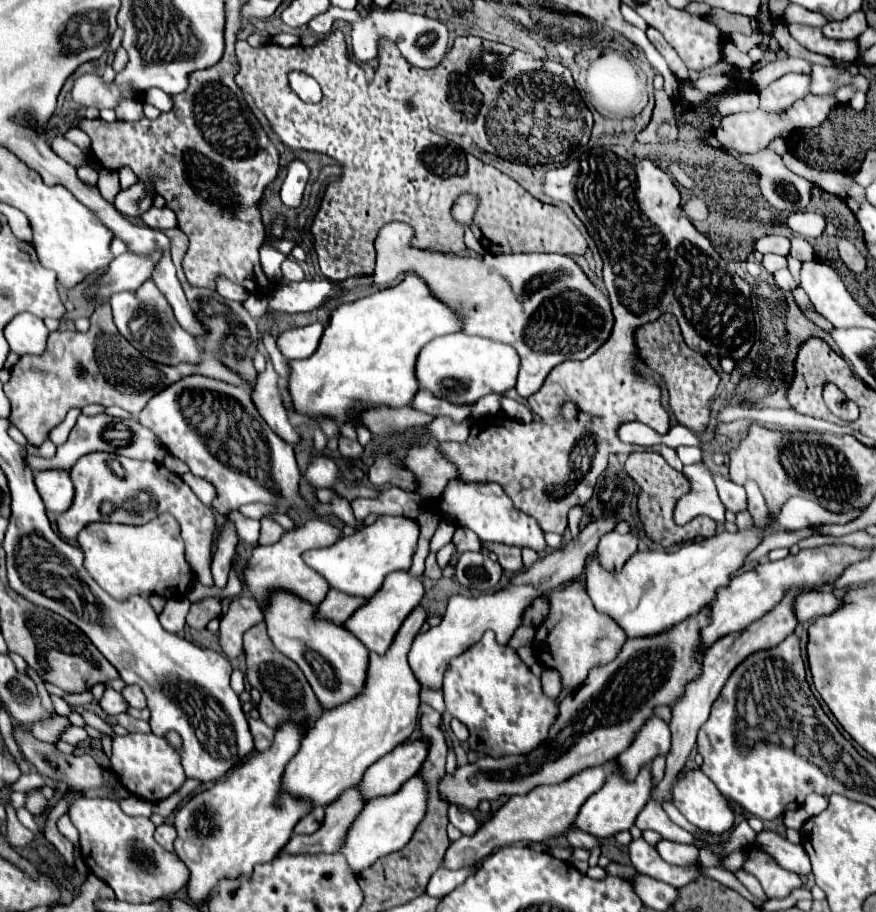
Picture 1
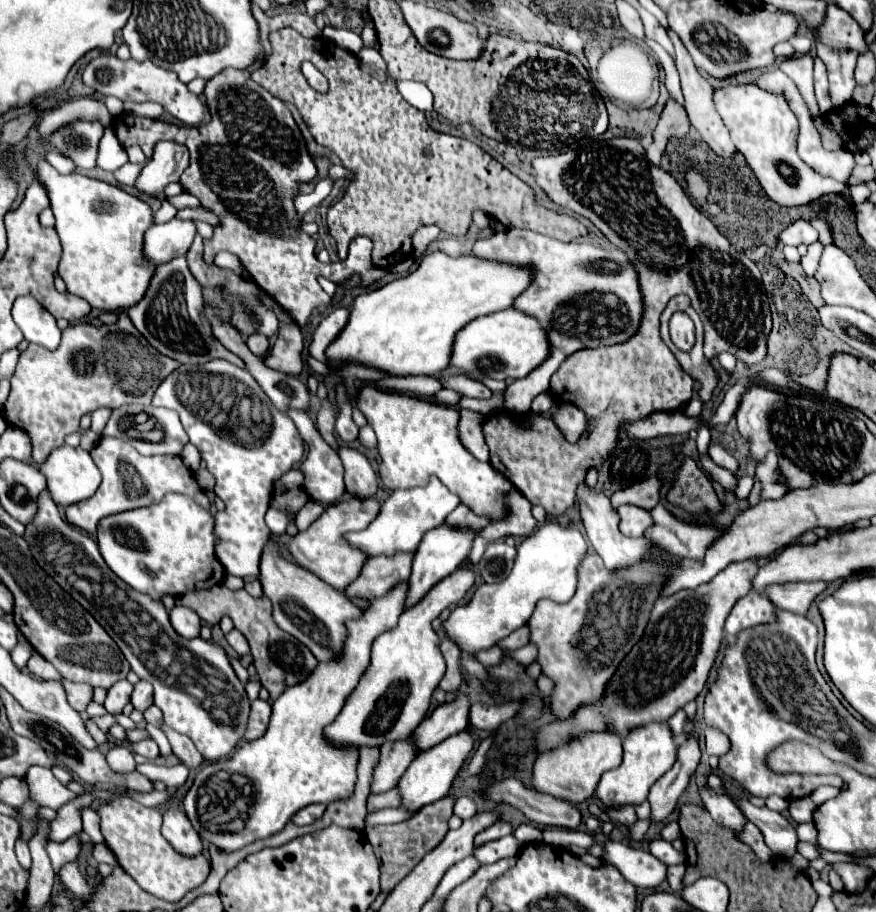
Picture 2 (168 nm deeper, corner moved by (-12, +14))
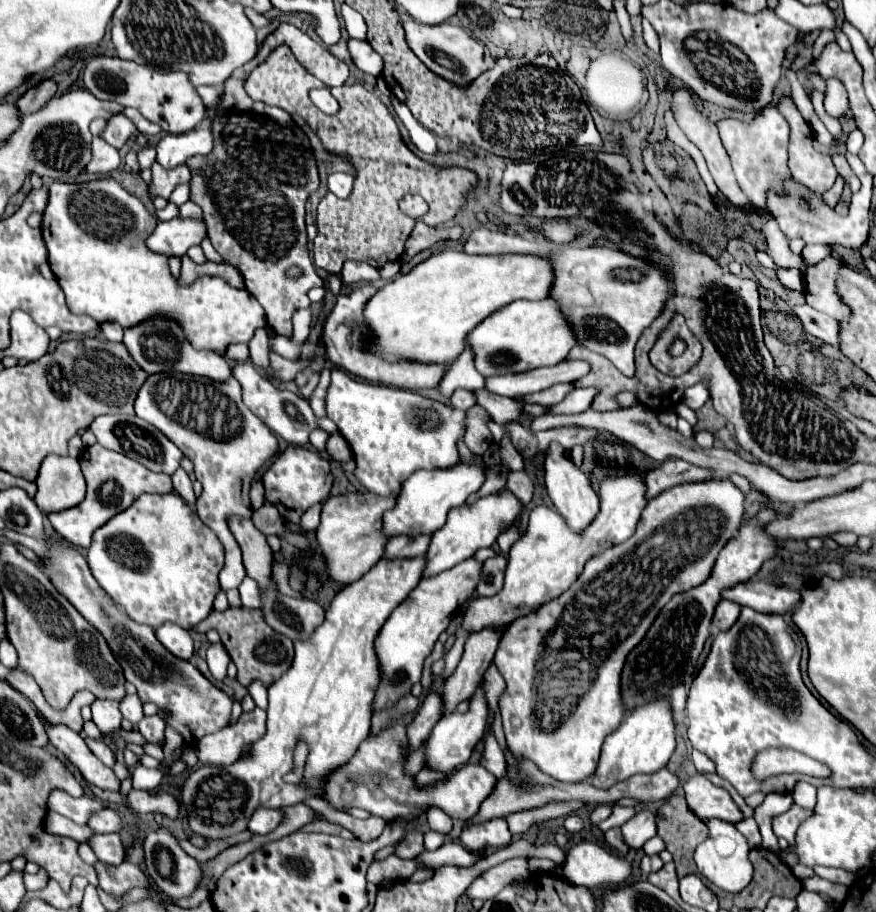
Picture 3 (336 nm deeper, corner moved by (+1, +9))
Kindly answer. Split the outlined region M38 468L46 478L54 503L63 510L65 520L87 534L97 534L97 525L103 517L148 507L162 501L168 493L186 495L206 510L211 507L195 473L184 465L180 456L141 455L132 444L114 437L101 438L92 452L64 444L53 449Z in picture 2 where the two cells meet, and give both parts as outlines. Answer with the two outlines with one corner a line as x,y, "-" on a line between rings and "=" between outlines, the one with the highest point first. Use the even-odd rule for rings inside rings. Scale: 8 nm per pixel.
103,437
92,449
91,457
101,473
102,482
92,497
63,509
65,520
87,534
97,534
97,525
103,517
148,507
153,505
153,502
162,501
168,493
186,495
200,507
210,510
208,495
198,484
195,473
184,465
180,456
145,456
129,442
114,437
=
64,444
57,449
53,449
38,468
46,478
48,492
54,503
62,510
92,497
96,493
100,482
102,482
101,473
94,464
91,452
82,449
80,446

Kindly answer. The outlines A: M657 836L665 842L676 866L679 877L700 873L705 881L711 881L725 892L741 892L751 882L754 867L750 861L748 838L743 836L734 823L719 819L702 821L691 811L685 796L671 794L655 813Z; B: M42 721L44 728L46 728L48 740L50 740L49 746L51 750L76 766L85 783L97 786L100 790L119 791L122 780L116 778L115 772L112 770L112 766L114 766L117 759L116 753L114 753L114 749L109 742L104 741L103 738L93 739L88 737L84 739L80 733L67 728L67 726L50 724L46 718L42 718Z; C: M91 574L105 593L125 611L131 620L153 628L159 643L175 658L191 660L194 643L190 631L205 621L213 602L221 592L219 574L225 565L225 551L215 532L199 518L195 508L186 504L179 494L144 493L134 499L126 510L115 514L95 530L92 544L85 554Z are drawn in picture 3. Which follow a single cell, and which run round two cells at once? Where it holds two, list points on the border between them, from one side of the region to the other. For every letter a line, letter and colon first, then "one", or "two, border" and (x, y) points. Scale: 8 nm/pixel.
A: two, border (706, 821), (707, 836), (694, 849), (693, 853), (693, 861), (698, 872)
B: two, border (85, 739), (86, 745), (111, 768)
C: two, border (153, 630), (166, 621), (171, 621), (189, 631)

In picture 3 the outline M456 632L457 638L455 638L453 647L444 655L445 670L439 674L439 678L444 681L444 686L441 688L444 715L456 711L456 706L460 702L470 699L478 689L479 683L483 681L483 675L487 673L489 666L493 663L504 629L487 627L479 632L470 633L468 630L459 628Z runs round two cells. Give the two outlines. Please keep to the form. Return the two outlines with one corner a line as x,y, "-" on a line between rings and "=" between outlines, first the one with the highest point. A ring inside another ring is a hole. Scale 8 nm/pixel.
487,627
470,633
464,644
464,652
453,675
444,681
441,688
444,701
444,715
456,711
456,706
468,700
478,689
500,644
504,629
=
459,628
456,632
457,638
455,638
453,647
444,655
445,670
439,674
439,678
443,681
447,681
457,669
464,652
464,644
466,644
467,637
470,635
470,632
465,629

